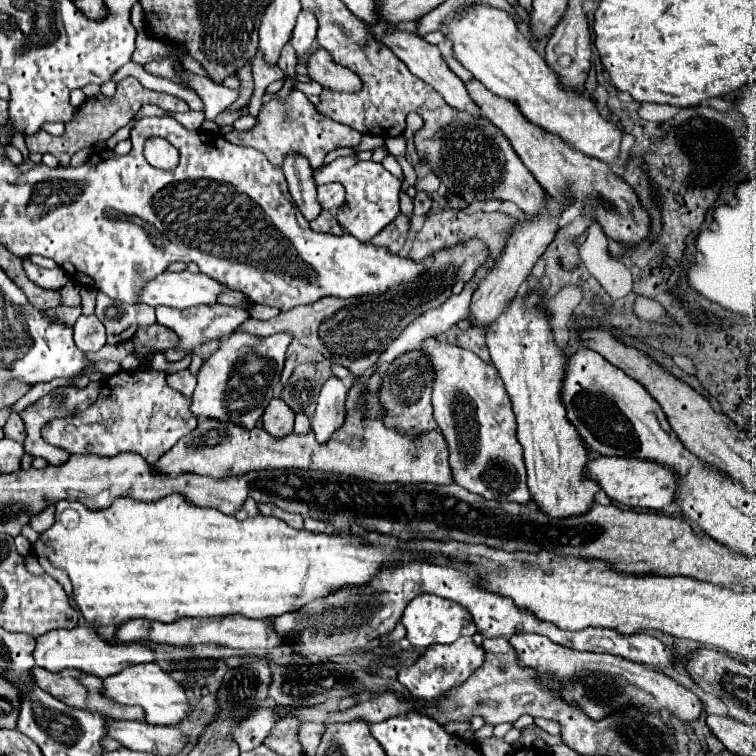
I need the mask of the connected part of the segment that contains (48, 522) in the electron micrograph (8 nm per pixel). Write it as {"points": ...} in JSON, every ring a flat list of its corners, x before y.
{"points":[[48,506,42,514,38,514,38,516,34,516,34,518,30,520,30,526,32,526,38,534,44,532,44,530,48,530,52,524,54,524,54,506]]}

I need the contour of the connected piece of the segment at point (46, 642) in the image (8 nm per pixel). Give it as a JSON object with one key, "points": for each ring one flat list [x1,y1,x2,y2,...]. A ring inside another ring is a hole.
{"points":[[90,624,74,626,72,630,62,628,62,630,46,632,44,636,38,638,38,644,34,650,34,660,36,660,36,666,42,666,50,672,60,672,64,668,76,668,76,670,82,670,82,672,88,672,88,674,94,674,100,678,112,676,114,672,122,672,124,668,134,666,134,664,156,662,154,650,150,646,140,644,140,642,134,642,134,644,114,642,114,644,110,644]]}

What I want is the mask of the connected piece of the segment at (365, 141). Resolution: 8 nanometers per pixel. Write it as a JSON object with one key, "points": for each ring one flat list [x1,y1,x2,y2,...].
{"points":[[364,134,358,146,355,147,355,150,357,153,361,151,373,151,383,145,385,145,385,139,383,137]]}

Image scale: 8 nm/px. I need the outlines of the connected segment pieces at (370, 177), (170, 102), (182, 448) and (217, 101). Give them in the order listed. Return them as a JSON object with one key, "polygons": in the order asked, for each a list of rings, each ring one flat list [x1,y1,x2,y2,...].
{"polygons":[[[350,156,338,158,330,166,314,170,314,180,316,180,316,184,340,182,344,186,346,204,342,210,336,212,336,218,348,230,348,234,352,234,360,242,370,242,382,228,386,228,400,213,398,198,402,182,396,176,392,176,382,164,378,164,374,160,362,162,362,160,350,158]],[[127,77,118,82,116,94,112,98,106,98,102,94,86,98,80,104,78,114,74,116,74,120,66,122,66,130,64,130,62,136,58,136,58,138,56,136,48,136,48,132,42,130,42,132,36,132,34,136,24,136,26,138,26,146,28,146,30,152,40,152,40,154,50,152,52,156,58,158,60,166,68,166,70,156,74,152,82,150,84,146,94,146,94,144,106,142,118,128,126,126,144,104,154,104,154,106,158,106,162,110,168,110,168,112,188,112,188,106,186,106,184,100,170,98,168,94,152,94,152,90,146,90,141,84,138,84,136,78]],[[382,374,364,376,354,380,346,398,346,422,330,438,328,444,318,444,314,432,306,436,290,434,284,438,270,436,264,428,242,430,236,424,224,424,220,420,200,418,194,432,178,440,170,452,166,452,156,464,154,472,164,476,178,476,182,472,196,472,210,478,240,476,248,470,272,470,272,468,302,468,324,470,344,476,354,476,374,482,400,482,400,484,452,484,452,470,448,466,448,448,444,436,434,430,418,438,402,436,382,424,382,406,378,402,378,388]],[[182,70,182,84,192,88,202,98,202,102,206,106,206,114,204,114,206,120,214,120,216,114,224,112,238,98,238,90,230,90,226,86,214,84,210,78,192,74,188,70]]]}

